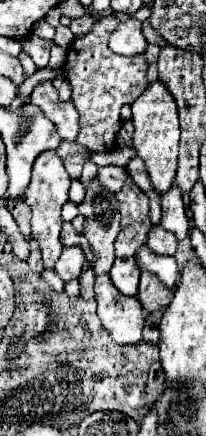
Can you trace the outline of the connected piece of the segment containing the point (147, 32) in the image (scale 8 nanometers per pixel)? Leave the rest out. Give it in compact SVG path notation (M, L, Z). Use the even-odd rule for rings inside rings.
M147 20L142 22L142 31L148 44L159 45L160 47L164 47L168 44L165 39L160 37L158 33L152 29L152 26Z

